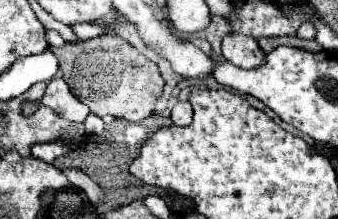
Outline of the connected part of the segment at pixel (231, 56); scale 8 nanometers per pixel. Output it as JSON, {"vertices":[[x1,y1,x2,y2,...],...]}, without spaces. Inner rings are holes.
{"vertices":[[227,33,221,41,223,57,243,69,253,69,263,65,265,53,259,49,253,37,243,37,241,33]]}

